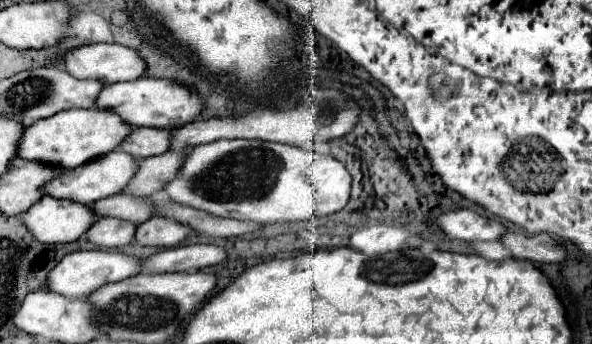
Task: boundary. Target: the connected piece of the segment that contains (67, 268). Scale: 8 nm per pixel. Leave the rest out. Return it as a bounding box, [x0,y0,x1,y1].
[46,251,140,299]

